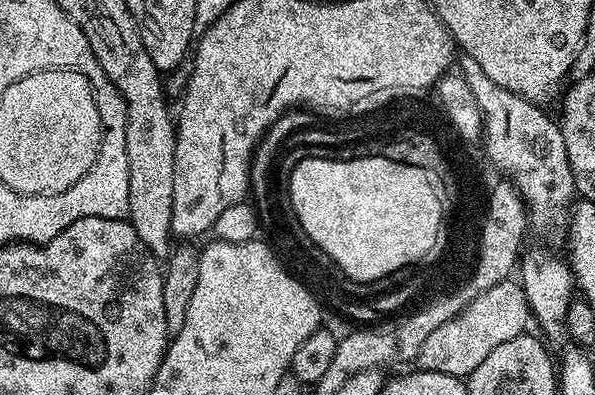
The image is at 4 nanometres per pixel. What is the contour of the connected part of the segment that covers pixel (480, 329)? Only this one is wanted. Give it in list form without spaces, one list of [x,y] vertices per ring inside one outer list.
[[[511,278],[503,279],[494,285],[494,289],[486,289],[486,293],[474,297],[450,321],[446,321],[446,325],[438,325],[438,329],[422,341],[422,349],[418,349],[414,360],[415,366],[421,371],[466,377],[478,369],[478,365],[482,365],[498,345],[525,334],[529,330],[528,319],[530,323],[523,287]]]

